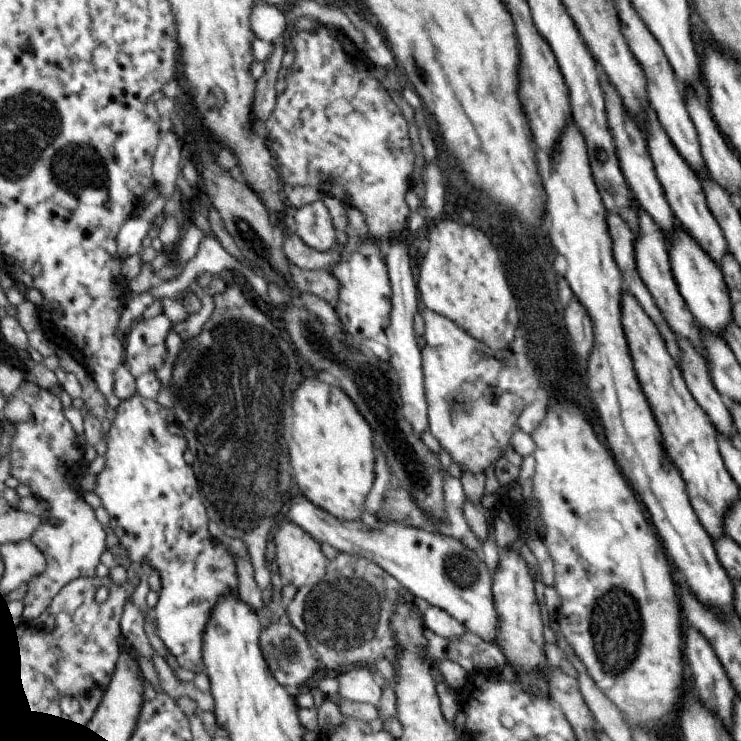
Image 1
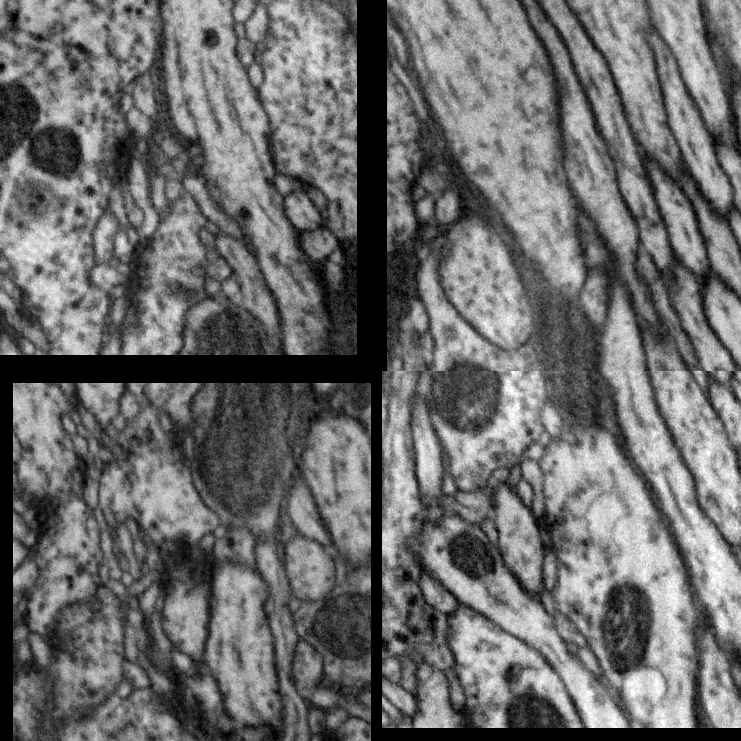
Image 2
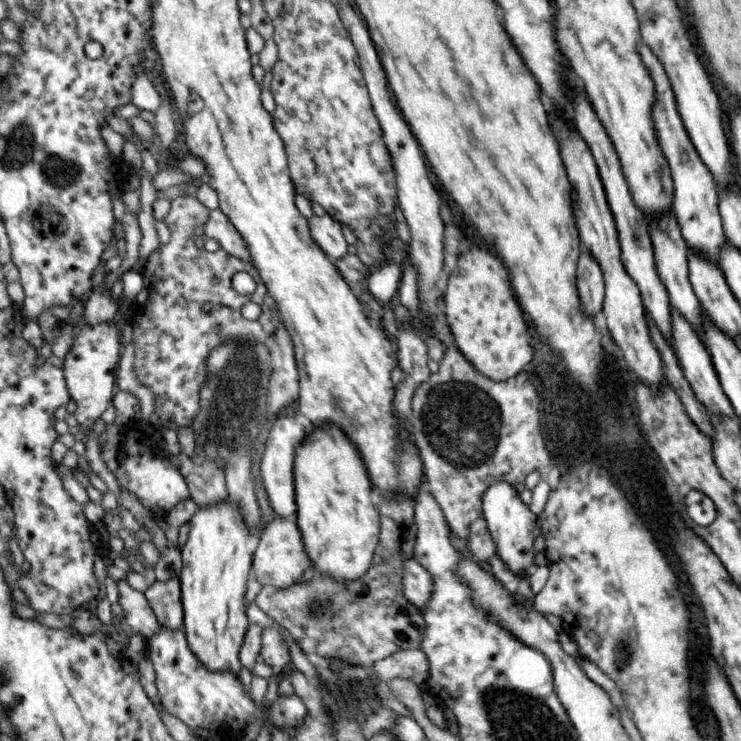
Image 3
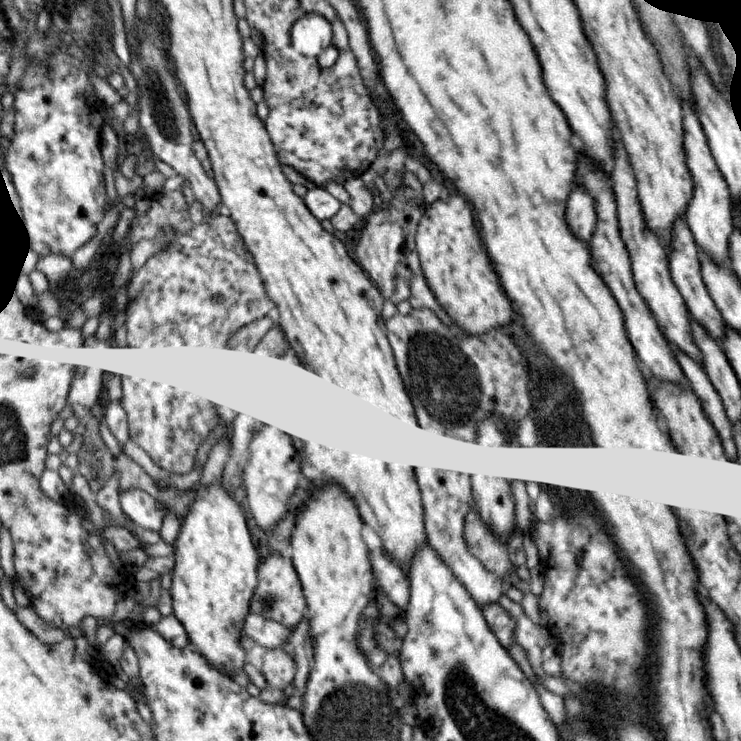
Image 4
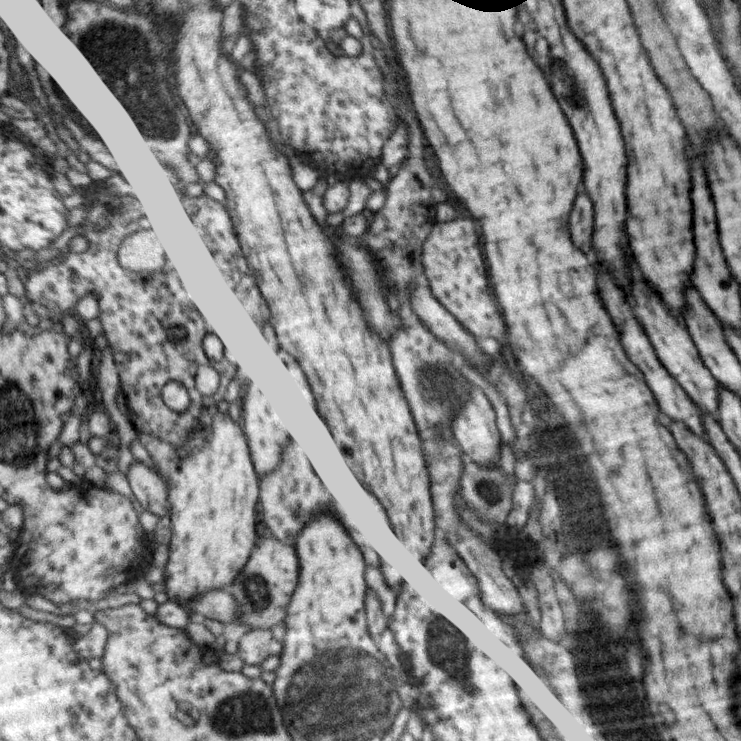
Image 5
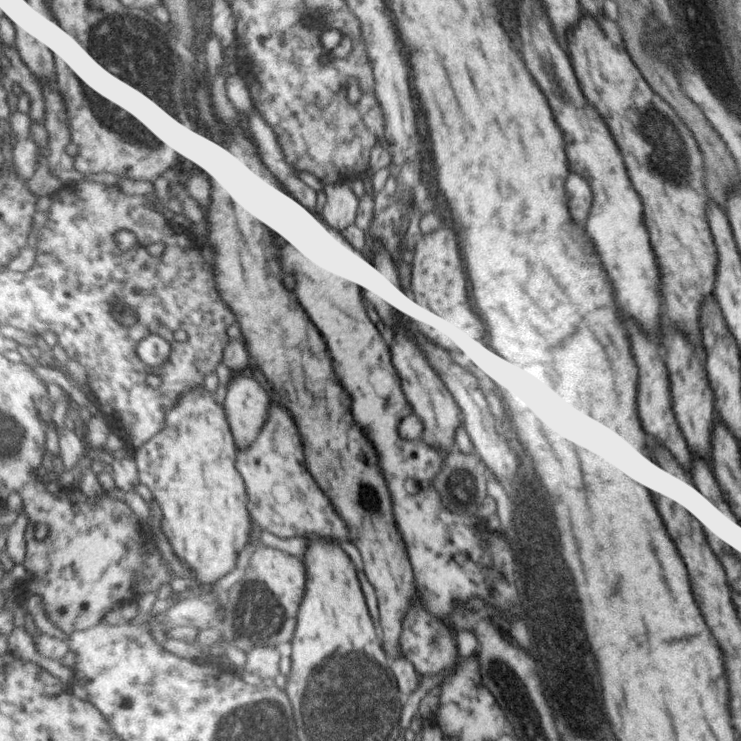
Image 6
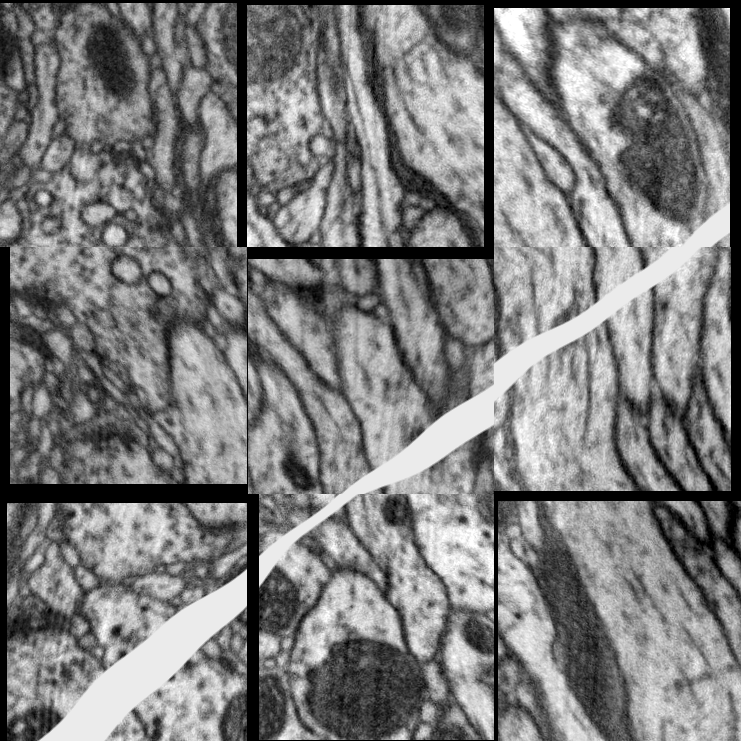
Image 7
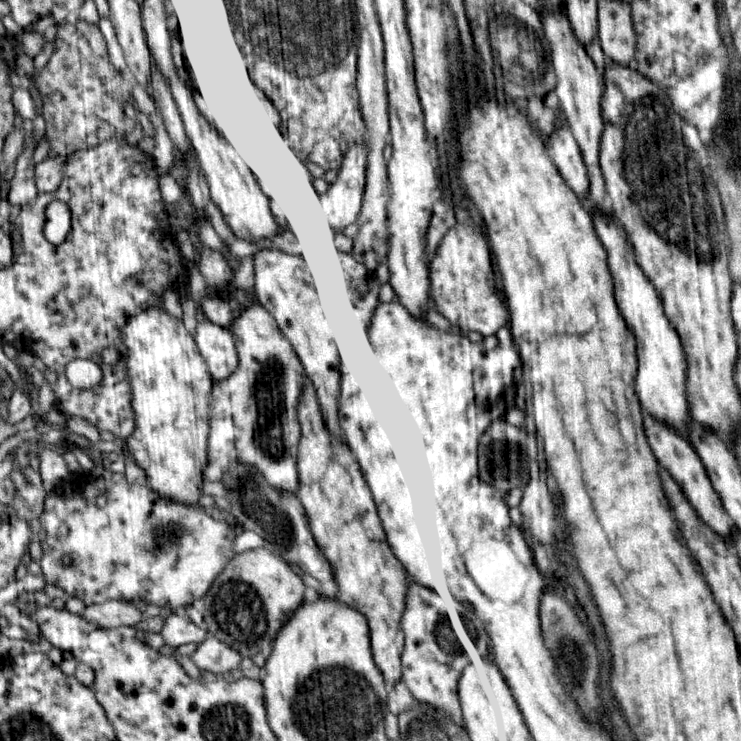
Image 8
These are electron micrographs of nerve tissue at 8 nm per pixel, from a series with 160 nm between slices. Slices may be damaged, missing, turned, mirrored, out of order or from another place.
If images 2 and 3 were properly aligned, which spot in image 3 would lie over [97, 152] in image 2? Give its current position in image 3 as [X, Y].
[114, 175]

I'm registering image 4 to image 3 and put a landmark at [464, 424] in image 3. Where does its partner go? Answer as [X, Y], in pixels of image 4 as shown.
[451, 383]

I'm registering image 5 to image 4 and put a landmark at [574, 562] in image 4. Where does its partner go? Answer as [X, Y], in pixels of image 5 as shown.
[587, 537]

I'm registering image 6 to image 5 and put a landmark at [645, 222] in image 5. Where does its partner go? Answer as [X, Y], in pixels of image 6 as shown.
[656, 213]

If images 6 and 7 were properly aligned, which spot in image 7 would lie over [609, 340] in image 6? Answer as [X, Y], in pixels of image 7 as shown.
[599, 357]

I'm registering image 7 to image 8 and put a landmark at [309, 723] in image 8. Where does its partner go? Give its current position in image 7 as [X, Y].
[330, 706]

